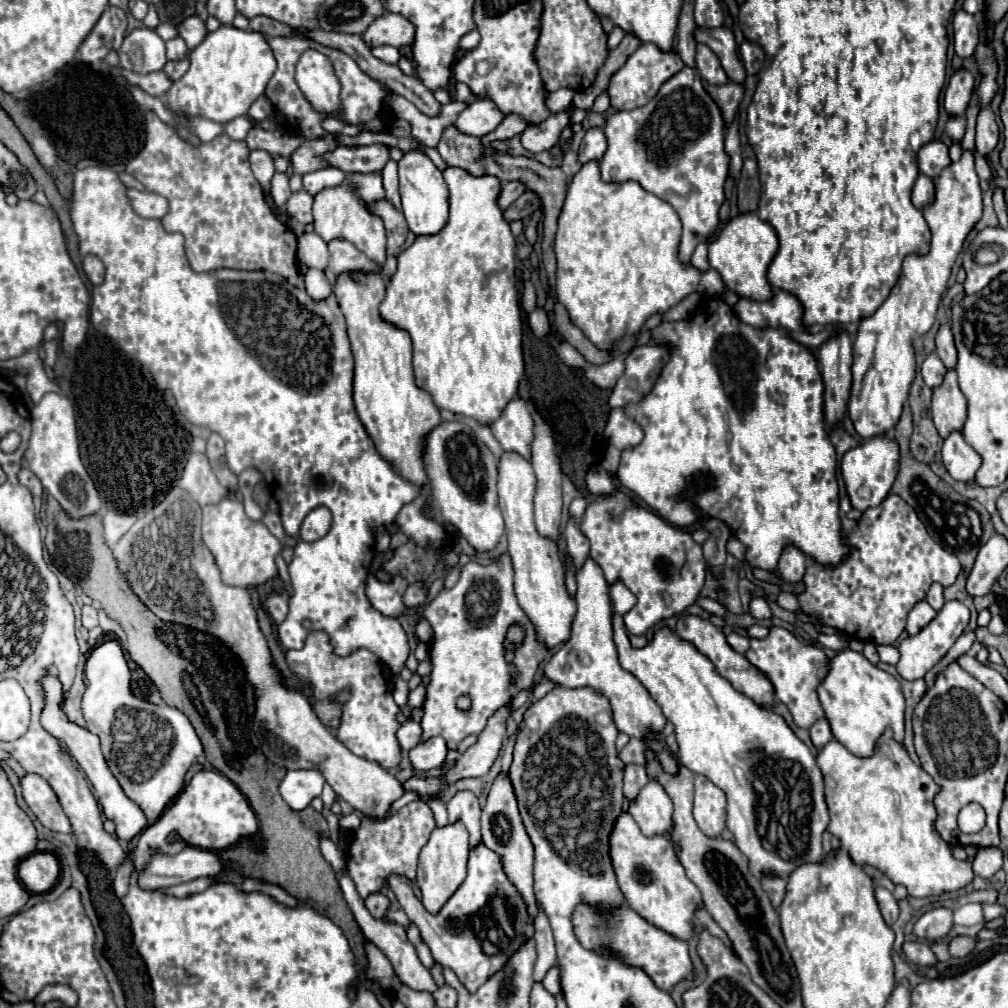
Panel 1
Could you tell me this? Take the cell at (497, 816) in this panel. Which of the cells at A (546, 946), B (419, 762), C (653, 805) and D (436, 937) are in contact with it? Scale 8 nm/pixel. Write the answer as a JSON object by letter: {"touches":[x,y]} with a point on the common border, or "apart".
{"A":{"touches":[536,910]},"B":"apart","C":"apart","D":{"touches":[509,878]}}

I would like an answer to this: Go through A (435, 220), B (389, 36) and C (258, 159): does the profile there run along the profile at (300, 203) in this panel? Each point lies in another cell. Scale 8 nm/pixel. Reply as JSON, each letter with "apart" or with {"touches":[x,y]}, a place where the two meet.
{"A":"apart","B":"apart","C":"apart"}

